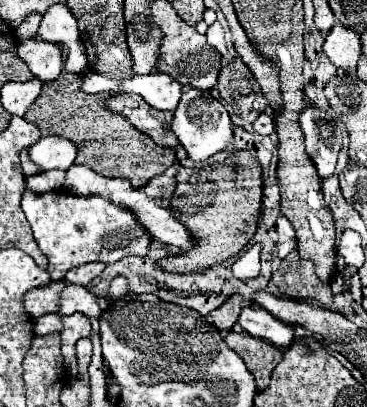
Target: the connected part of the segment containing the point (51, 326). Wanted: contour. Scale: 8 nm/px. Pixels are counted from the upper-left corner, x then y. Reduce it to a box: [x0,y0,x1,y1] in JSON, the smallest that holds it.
[35,313,63,335]

